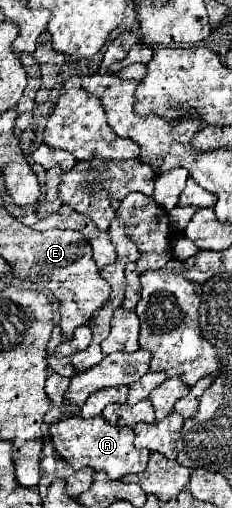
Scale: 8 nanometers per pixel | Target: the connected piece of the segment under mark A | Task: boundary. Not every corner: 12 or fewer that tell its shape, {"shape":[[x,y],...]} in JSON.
{"shape":[[72,416],[50,426],[54,450],[110,480],[142,472],[150,450],[128,426]]}

